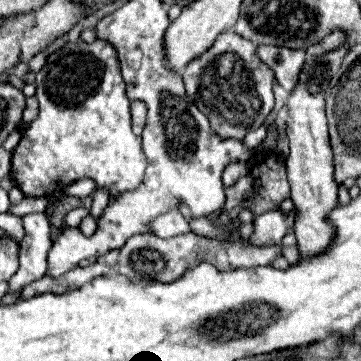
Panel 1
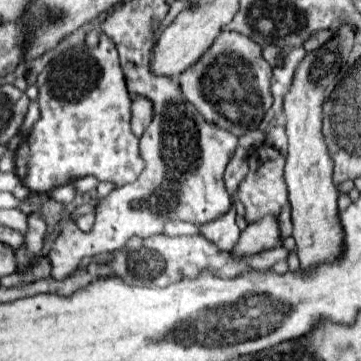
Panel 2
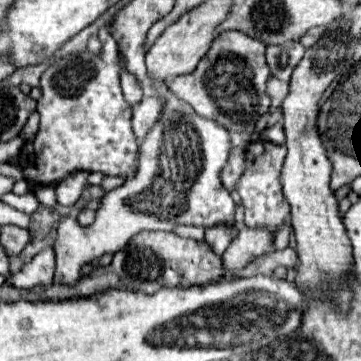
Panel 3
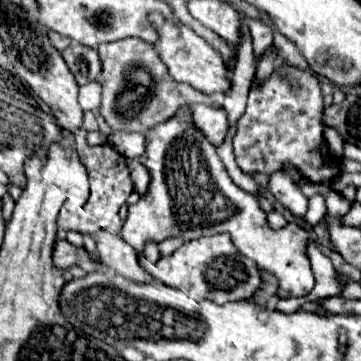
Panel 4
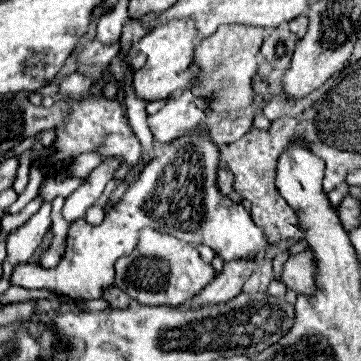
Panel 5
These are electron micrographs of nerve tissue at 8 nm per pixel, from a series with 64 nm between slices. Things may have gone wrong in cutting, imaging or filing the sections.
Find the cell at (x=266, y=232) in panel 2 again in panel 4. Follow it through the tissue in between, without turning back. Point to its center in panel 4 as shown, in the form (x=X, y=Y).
(x=112, y=251)

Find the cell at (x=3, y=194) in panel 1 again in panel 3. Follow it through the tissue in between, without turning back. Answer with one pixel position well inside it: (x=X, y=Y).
(x=28, y=204)

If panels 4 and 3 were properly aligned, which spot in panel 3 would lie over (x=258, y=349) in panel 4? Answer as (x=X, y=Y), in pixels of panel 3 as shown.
(x=108, y=342)

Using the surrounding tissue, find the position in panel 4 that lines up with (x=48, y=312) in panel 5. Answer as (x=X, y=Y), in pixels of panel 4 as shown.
(x=323, y=313)

